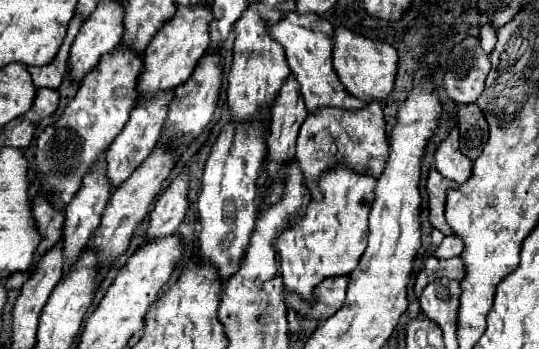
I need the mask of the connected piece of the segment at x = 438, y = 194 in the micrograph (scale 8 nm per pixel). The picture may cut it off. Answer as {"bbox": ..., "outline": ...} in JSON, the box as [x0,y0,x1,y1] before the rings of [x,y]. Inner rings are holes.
{"bbox":[427,167,457,235],"outline":[[[431,167],[429,177],[427,177],[427,195],[429,195],[429,221],[433,227],[437,227],[441,233],[449,235],[451,229],[447,227],[443,219],[445,211],[445,195],[447,189],[457,189],[457,183],[443,177],[435,167]]]}

